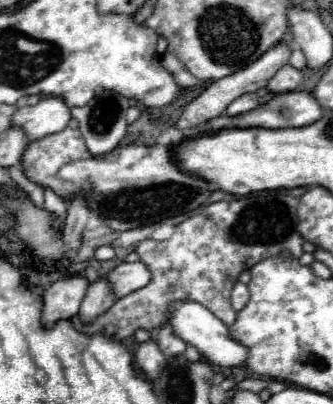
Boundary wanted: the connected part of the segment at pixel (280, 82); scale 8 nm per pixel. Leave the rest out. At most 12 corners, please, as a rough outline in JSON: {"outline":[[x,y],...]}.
{"outline":[[283,66],[269,82],[269,92],[297,90],[303,74]]}

